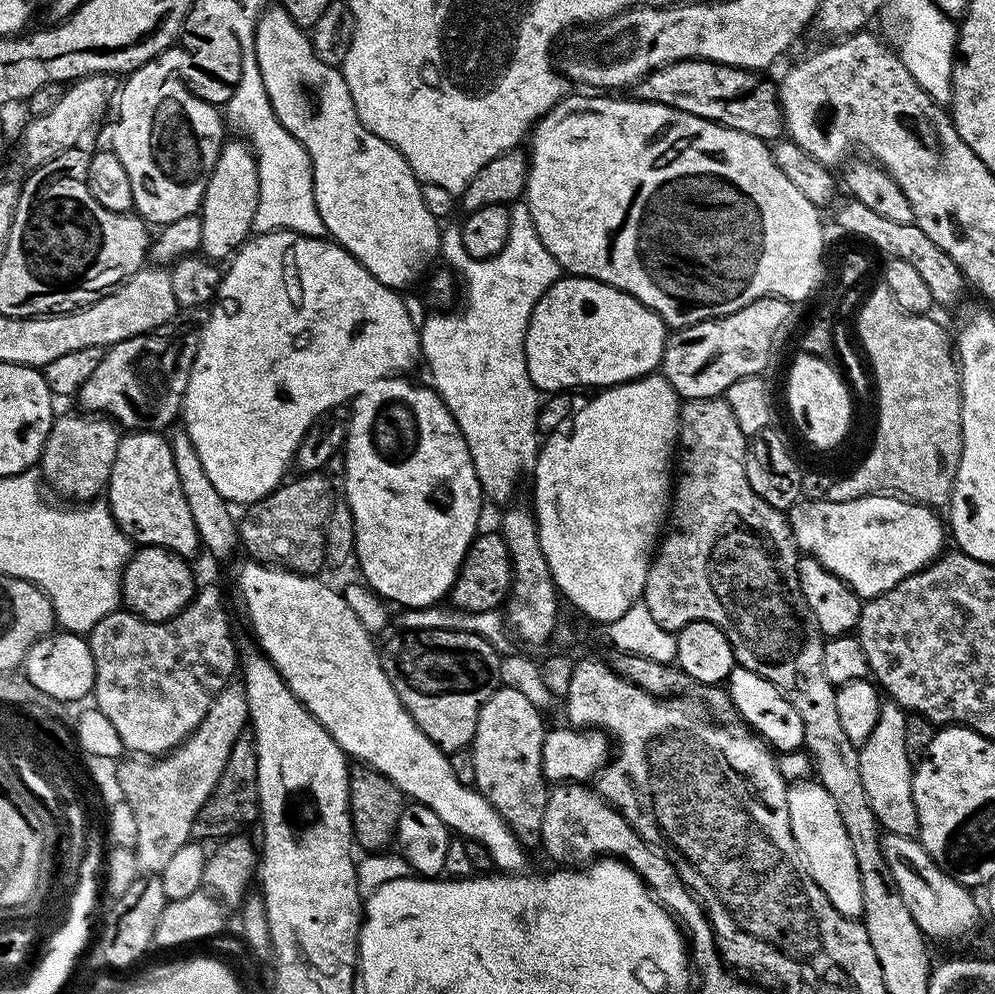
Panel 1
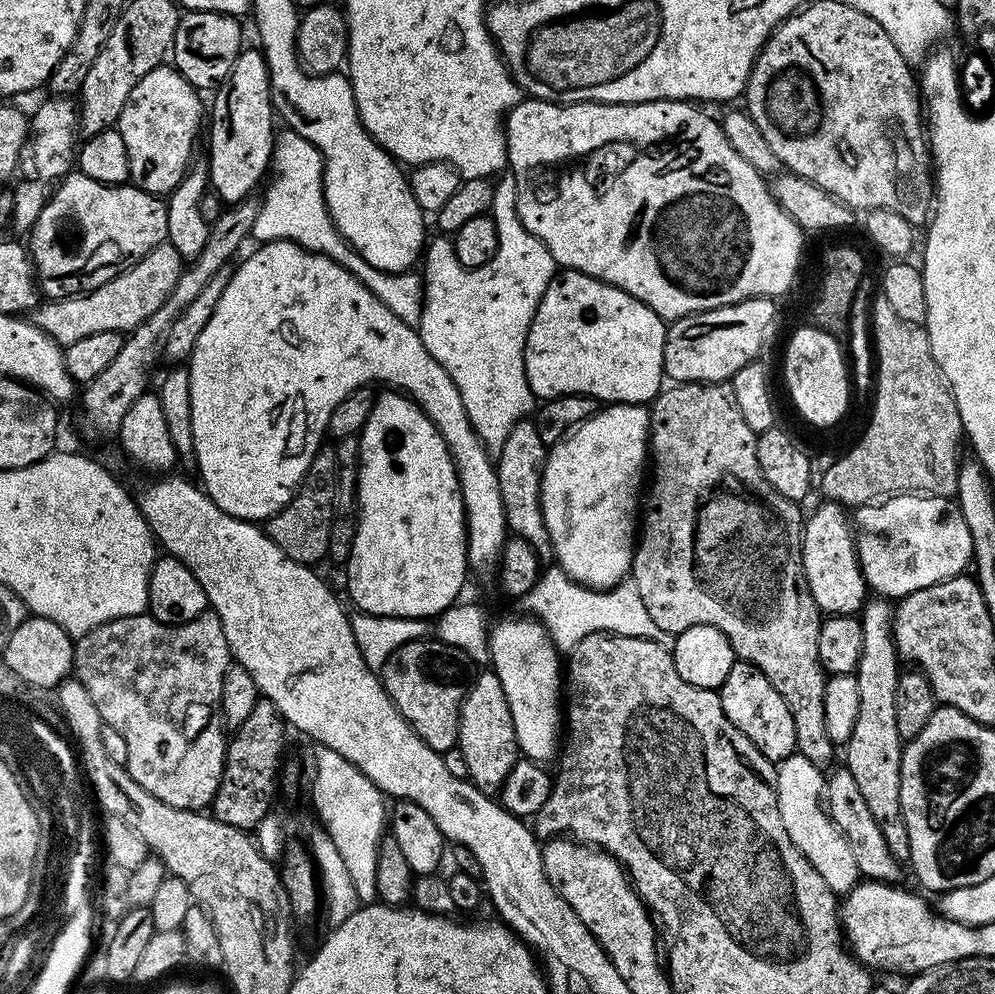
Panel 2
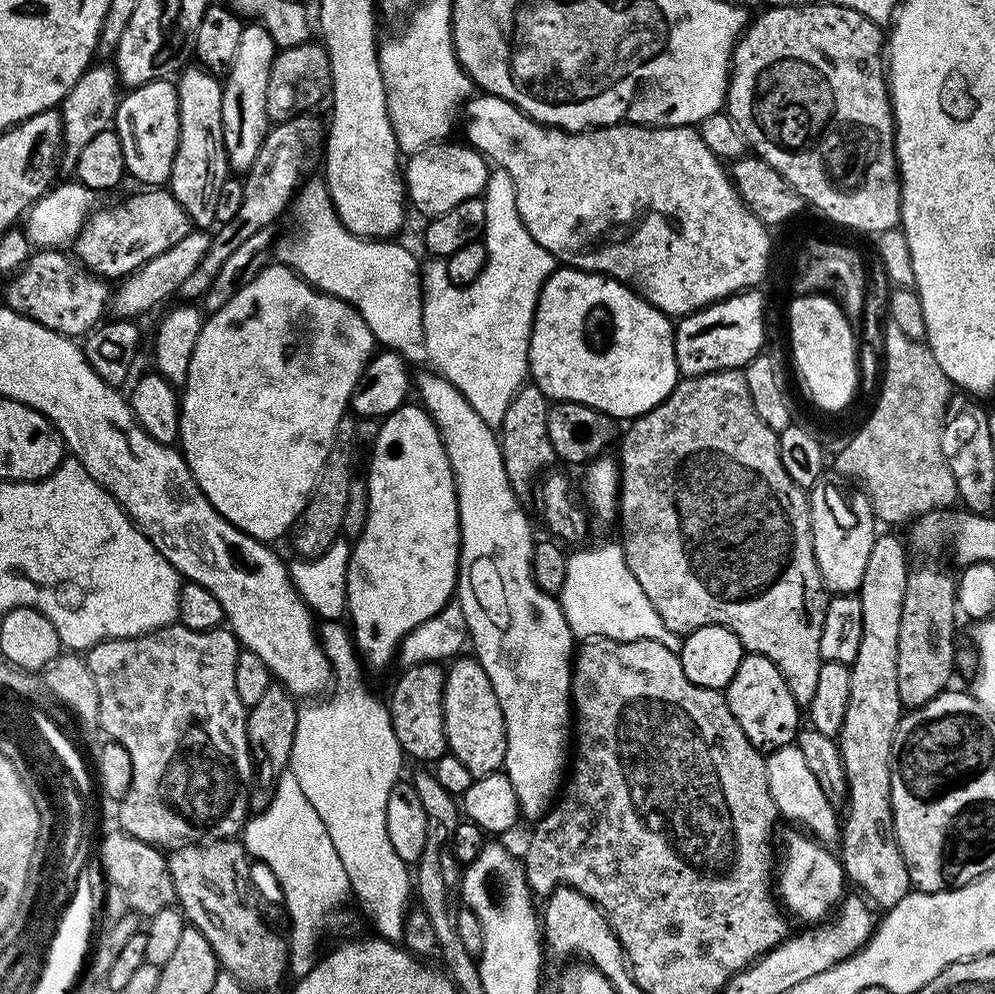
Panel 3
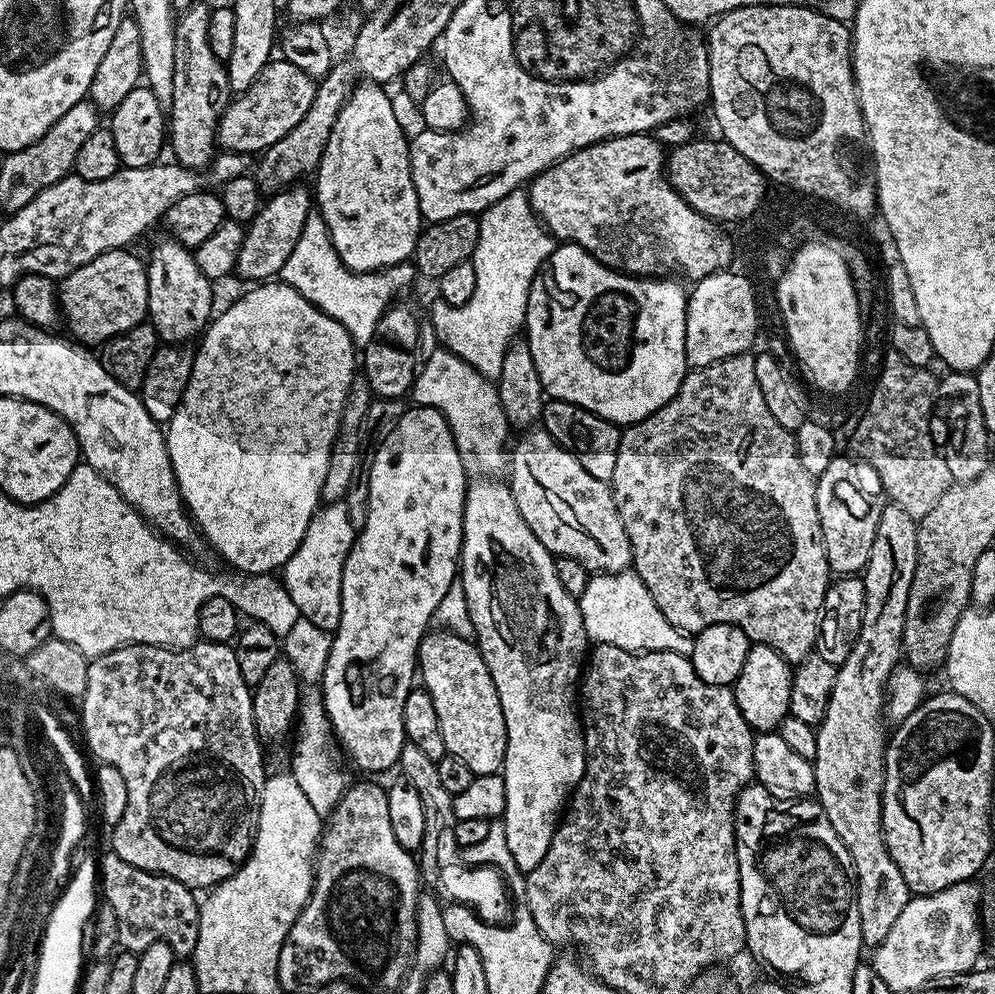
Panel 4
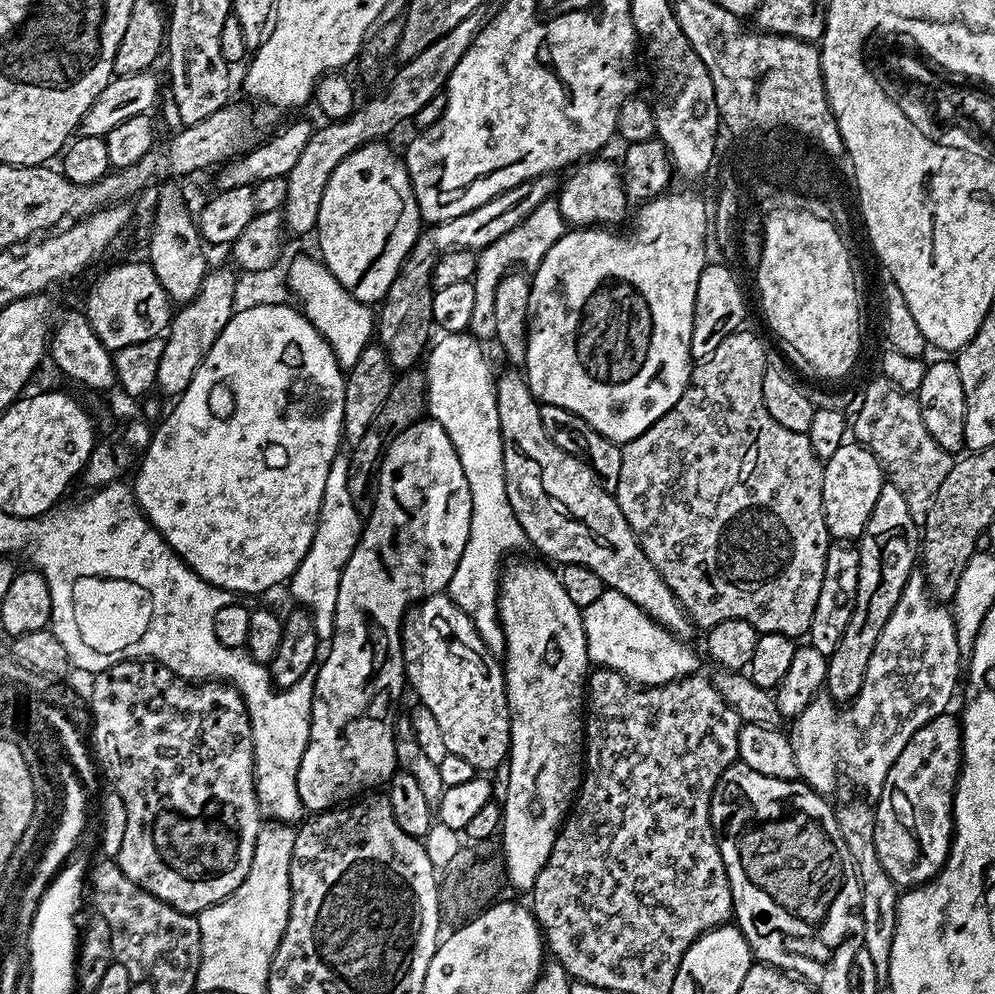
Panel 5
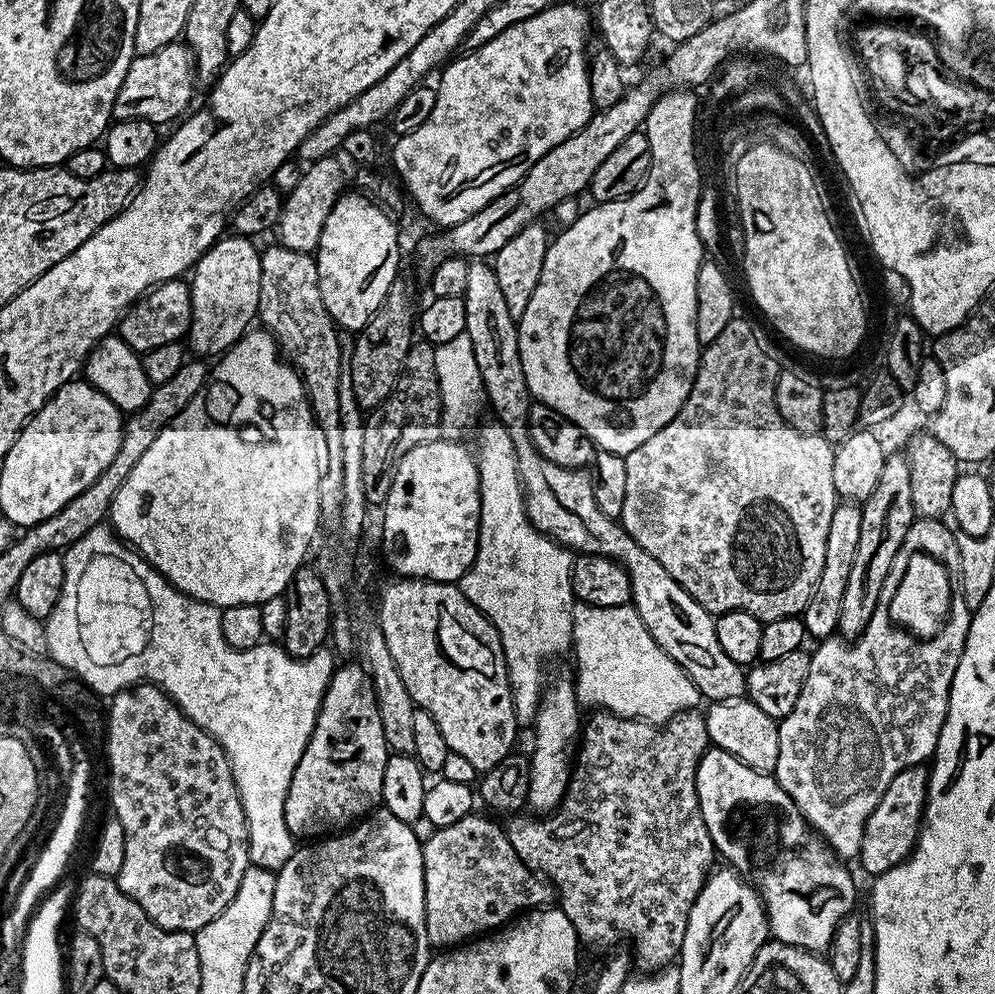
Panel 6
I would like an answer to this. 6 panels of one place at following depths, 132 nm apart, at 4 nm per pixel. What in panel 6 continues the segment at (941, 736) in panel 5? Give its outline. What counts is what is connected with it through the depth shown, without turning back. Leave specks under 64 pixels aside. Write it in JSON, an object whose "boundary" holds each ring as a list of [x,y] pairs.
{"boundary":[[[924,766],[903,768],[892,779],[890,786],[886,786],[878,806],[874,806],[868,816],[862,834],[858,863],[869,872],[869,877],[878,877],[886,870],[903,864],[904,859],[915,848],[920,822],[924,818],[924,804],[928,800],[928,774],[929,769]]]}

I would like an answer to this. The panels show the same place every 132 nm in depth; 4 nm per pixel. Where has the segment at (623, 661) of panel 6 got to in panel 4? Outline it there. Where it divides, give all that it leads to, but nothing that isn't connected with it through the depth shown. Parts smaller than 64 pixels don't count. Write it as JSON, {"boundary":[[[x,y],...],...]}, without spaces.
{"boundary":[[[635,571],[589,575],[588,585],[578,597],[578,603],[589,641],[596,644],[646,652],[677,652],[683,656],[688,656],[692,651],[693,637],[675,628],[664,617],[646,586],[636,577]]]}

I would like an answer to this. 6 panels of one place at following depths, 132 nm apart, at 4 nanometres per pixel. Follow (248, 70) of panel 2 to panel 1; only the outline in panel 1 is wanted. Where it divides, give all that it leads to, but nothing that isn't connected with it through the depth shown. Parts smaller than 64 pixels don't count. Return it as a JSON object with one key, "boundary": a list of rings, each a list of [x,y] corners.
{"boundary":[[[229,139],[218,154],[218,162],[212,171],[212,177],[208,179],[203,201],[198,208],[202,224],[200,240],[205,247],[210,248],[208,252],[213,259],[231,257],[249,239],[253,231],[252,224],[257,223],[259,193],[260,162],[253,145],[247,139]]]}

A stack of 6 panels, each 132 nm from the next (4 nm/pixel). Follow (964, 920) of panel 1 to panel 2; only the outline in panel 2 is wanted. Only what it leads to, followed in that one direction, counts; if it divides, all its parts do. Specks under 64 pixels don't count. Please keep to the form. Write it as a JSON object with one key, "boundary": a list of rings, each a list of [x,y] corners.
{"boundary":[[[846,766],[835,768],[831,769],[832,773],[830,771],[827,773],[824,781],[826,811],[838,826],[838,830],[844,833],[846,842],[850,846],[850,854],[854,854],[854,866],[858,866],[861,877],[885,882],[899,881],[901,861],[897,860],[886,846],[880,829],[880,821],[872,817],[862,794],[858,794],[854,774],[850,774],[850,770]]]}

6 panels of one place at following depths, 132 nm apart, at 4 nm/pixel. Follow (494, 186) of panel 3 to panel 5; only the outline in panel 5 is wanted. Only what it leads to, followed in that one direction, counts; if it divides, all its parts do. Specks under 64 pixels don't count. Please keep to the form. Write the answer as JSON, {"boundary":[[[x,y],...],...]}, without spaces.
{"boundary":[[[549,198],[538,206],[534,206],[534,210],[530,210],[530,214],[526,214],[526,218],[518,222],[518,226],[502,234],[502,238],[490,242],[490,246],[479,249],[474,277],[476,289],[474,290],[474,318],[470,329],[471,335],[477,338],[495,337],[494,290],[498,290],[498,282],[510,271],[537,268],[542,258],[546,258],[550,246],[554,246],[554,242],[558,242],[558,238],[562,238],[565,231],[566,221],[560,205],[555,199]]]}

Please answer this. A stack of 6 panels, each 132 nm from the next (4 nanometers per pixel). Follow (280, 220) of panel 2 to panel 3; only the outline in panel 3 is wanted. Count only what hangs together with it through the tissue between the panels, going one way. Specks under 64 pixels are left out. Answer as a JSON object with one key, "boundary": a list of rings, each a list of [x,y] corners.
{"boundary":[[[323,179],[301,184],[287,213],[284,237],[274,244],[274,256],[281,264],[304,277],[320,292],[345,300],[360,311],[372,336],[385,349],[398,352],[409,365],[428,360],[424,329],[424,294],[421,261],[408,248],[387,239],[356,236],[338,218],[334,202]]]}

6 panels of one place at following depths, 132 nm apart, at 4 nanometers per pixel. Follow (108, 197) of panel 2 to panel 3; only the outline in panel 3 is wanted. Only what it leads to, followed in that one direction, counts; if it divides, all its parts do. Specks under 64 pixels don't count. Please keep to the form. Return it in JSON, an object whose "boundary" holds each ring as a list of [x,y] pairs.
{"boundary":[[[160,186],[140,191],[144,192],[126,197],[121,204],[112,204],[104,209],[101,207],[76,236],[76,259],[97,276],[131,276],[150,258],[158,258],[162,250],[170,250],[174,242],[182,242],[182,238],[186,238],[190,230],[188,215],[182,206],[178,206],[178,198]]]}

